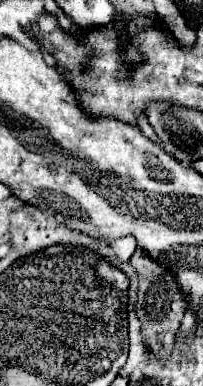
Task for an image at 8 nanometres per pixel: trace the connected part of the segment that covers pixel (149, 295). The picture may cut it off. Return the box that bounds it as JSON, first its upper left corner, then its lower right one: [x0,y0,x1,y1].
[130,250,184,360]

